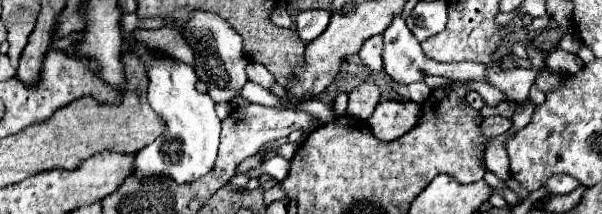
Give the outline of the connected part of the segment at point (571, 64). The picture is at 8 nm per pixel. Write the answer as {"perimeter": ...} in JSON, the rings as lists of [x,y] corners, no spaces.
{"perimeter":[[[557,47],[548,54],[546,67],[560,74],[575,74],[582,69],[584,62],[576,55],[563,51]]]}

